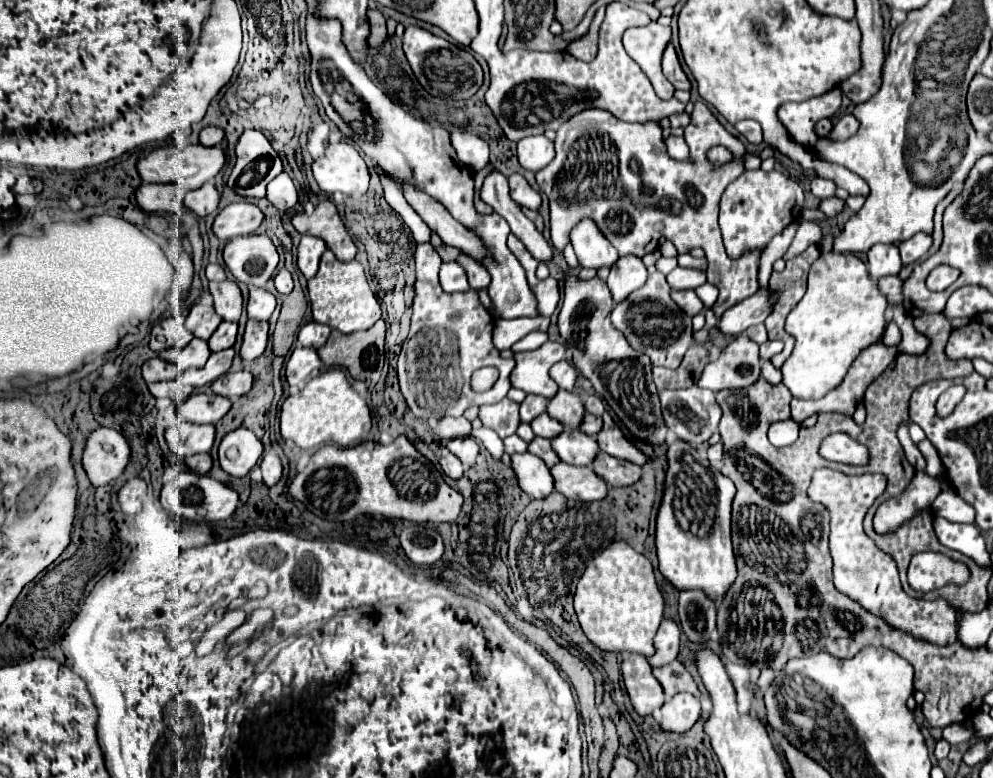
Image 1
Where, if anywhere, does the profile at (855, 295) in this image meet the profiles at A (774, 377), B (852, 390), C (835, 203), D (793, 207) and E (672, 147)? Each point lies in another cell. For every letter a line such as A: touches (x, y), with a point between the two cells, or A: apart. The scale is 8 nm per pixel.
A: touches (781, 375)
B: touches (841, 380)
C: apart
D: apart
E: apart

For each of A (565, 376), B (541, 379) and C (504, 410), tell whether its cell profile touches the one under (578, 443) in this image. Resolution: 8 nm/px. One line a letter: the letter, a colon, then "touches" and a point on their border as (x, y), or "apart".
A: apart
B: apart
C: apart

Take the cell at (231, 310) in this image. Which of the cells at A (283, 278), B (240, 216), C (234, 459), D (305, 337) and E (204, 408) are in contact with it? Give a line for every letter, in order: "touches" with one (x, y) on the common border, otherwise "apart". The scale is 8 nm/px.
A: apart
B: apart
C: apart
D: apart
E: apart

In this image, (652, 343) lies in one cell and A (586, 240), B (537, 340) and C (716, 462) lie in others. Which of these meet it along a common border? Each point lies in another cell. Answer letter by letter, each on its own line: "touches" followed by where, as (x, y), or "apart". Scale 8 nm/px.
A: apart
B: apart
C: apart

